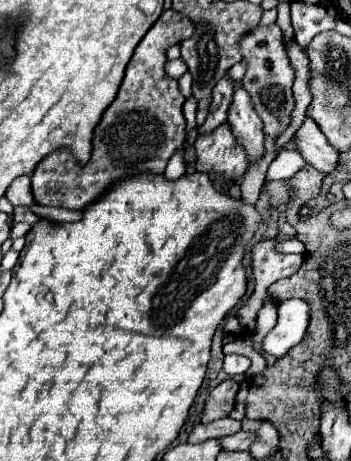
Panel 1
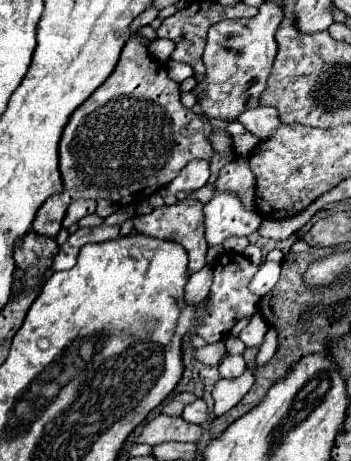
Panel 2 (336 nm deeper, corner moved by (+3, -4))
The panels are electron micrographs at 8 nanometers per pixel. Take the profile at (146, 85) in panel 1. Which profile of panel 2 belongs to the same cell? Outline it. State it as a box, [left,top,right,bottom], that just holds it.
[33,37,213,239]

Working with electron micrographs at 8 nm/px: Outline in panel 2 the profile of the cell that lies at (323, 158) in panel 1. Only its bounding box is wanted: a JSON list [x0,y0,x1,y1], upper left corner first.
[237,105,281,141]

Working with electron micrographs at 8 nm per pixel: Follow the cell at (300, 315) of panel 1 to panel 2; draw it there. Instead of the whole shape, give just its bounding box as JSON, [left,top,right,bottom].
[239,313,269,347]

